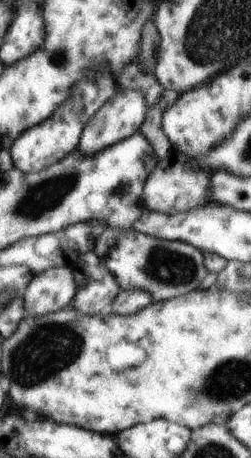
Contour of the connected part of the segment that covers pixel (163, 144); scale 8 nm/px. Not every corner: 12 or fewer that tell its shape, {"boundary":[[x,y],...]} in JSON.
{"boundary":[[164,91],[157,105],[147,108],[139,133],[152,143],[158,160],[173,148],[163,129],[164,113],[179,98]]}

